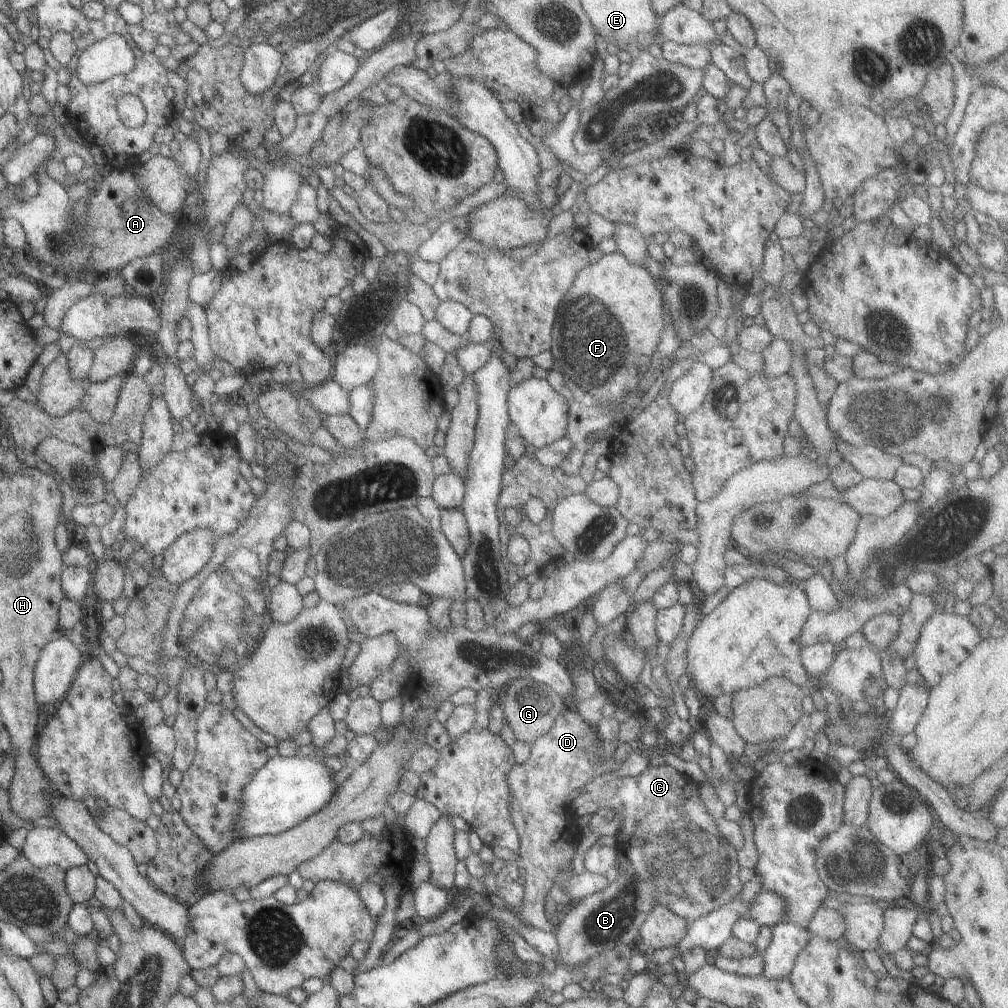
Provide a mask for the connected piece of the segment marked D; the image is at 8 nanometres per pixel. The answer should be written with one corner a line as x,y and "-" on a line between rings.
567,705
557,715
553,726
530,744
525,762
513,764
505,776
505,784
509,789
509,816
518,834
516,854
518,864
523,867
523,876
519,879
523,886
523,900
516,916
521,924
529,928
551,930
553,923
543,909
544,898
554,885
553,878
557,876
557,870
570,866
575,855
575,834
565,828
569,819
574,817
568,812
568,801
583,784
603,772
625,778
639,776
647,768
651,752
644,749
632,751
623,762
615,762
613,758
601,756
597,739
593,728

